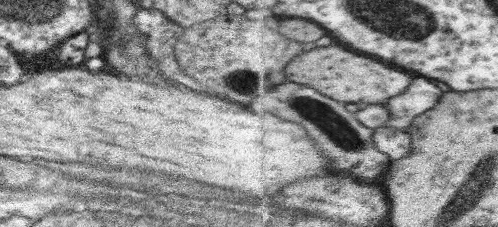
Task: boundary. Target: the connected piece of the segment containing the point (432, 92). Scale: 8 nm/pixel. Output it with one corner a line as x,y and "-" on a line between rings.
417,78
415,84
407,90
407,94
397,96
395,100
389,102
389,108
393,112
393,120
390,120
386,126
395,126
395,128
409,132
409,126
413,120
429,110
433,110
443,96
443,90
429,78

